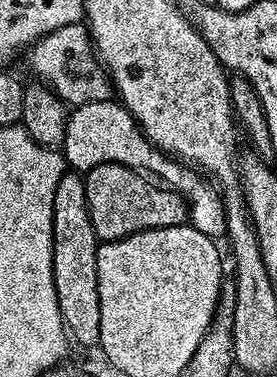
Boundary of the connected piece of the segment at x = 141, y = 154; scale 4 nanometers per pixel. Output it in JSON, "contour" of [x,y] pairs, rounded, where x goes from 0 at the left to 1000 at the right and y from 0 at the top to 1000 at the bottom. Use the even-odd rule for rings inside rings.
{"contour":[[[397,265],[386,271],[347,271],[343,276],[300,276],[296,281],[267,281],[249,292],[249,316],[242,318],[242,340],[235,342],[235,371],[227,379],[227,406],[235,411],[235,427],[242,432],[245,448],[264,456],[310,456],[357,435],[401,435],[412,430],[415,435],[455,438],[458,446],[505,454],[509,462],[527,467],[549,467],[570,485],[592,488],[610,501],[625,504],[635,512],[657,517],[668,525],[668,536],[682,552],[682,581],[679,586],[690,592],[697,602],[718,615],[733,615],[751,631],[765,631],[773,637],[794,634],[801,623],[812,618],[812,538],[805,533],[805,517],[787,501],[780,491],[751,469],[729,467],[715,454],[700,451],[690,440],[671,440],[664,430],[643,430],[610,416],[606,408],[592,408],[588,401],[578,398],[556,377],[542,377],[538,366],[523,358],[523,353],[502,342],[495,334],[495,321],[480,316],[473,308],[473,297],[458,297],[458,286],[437,279],[433,268]]]}

